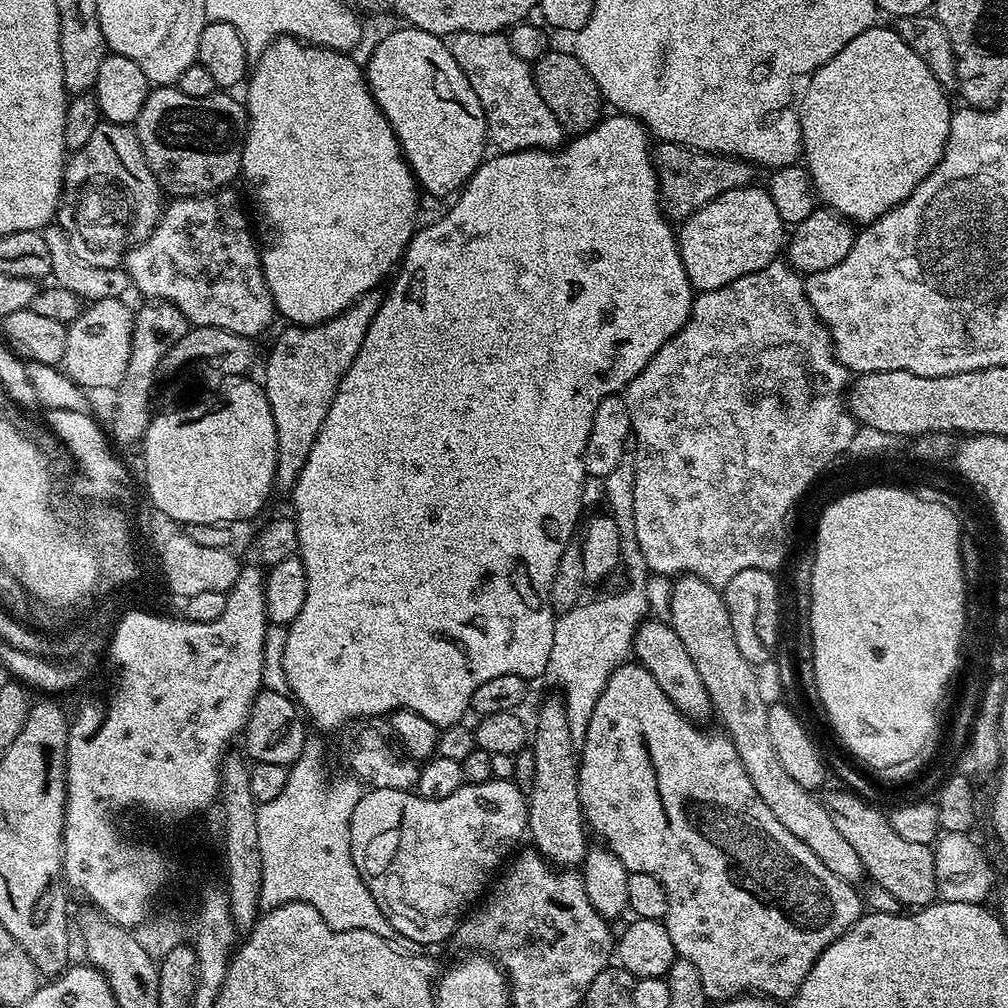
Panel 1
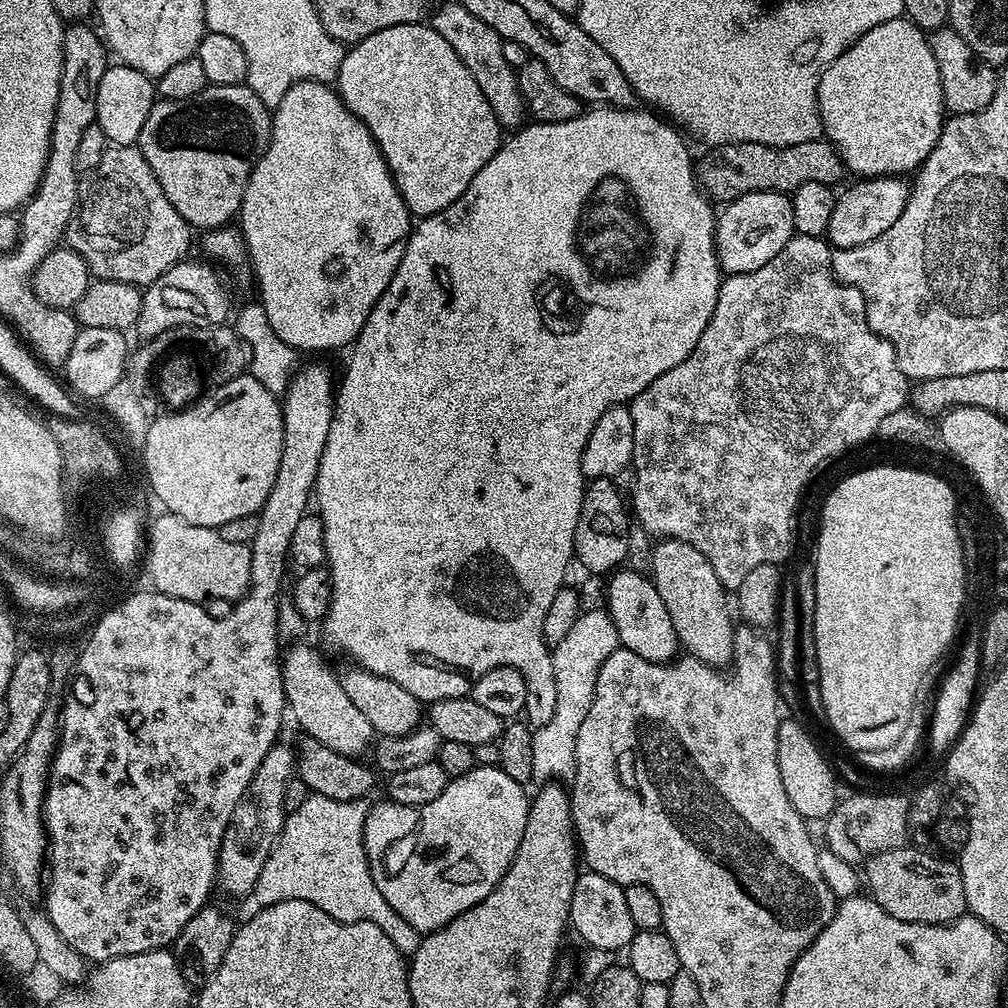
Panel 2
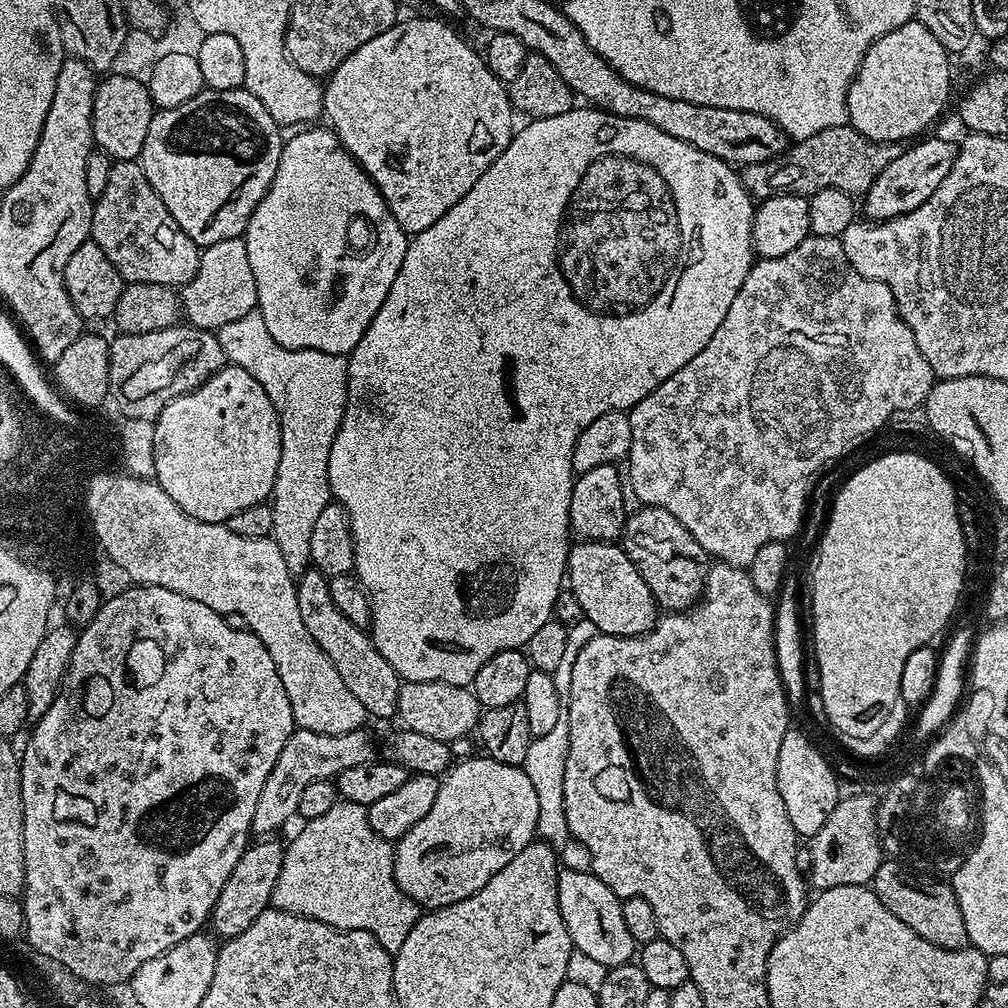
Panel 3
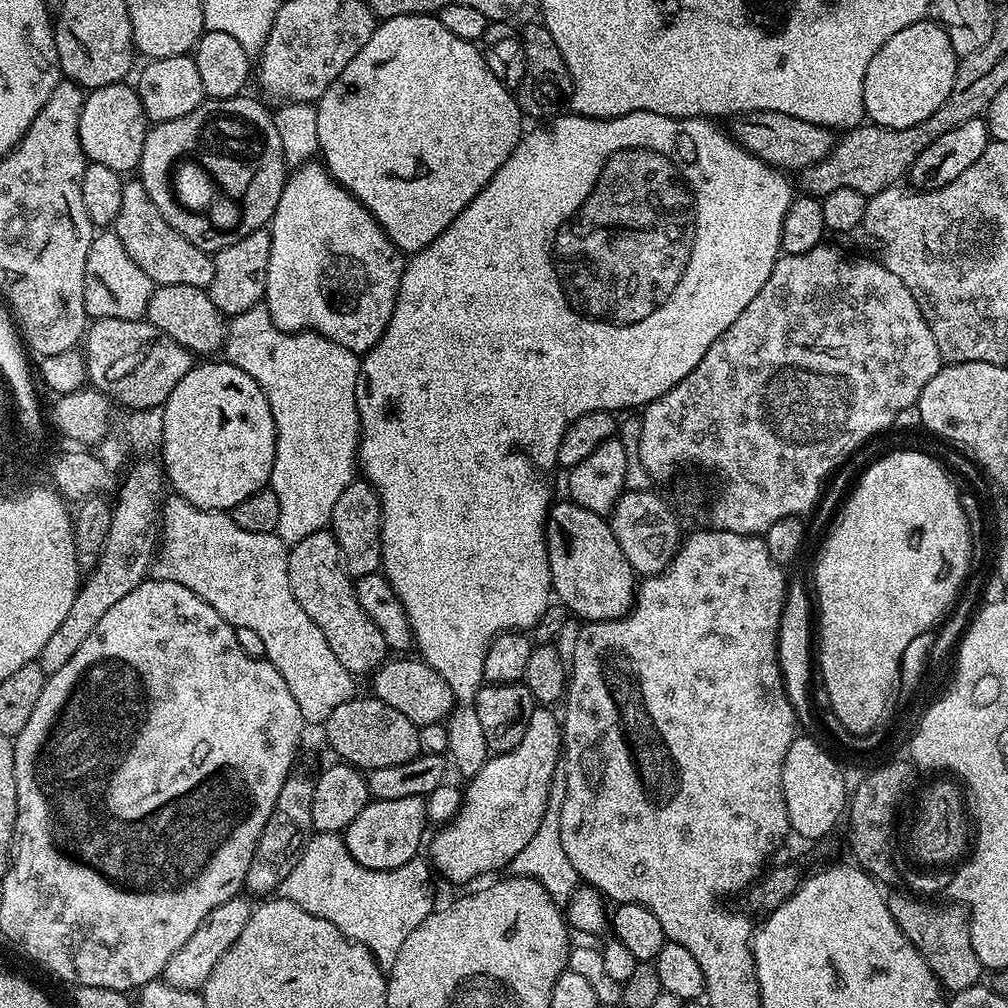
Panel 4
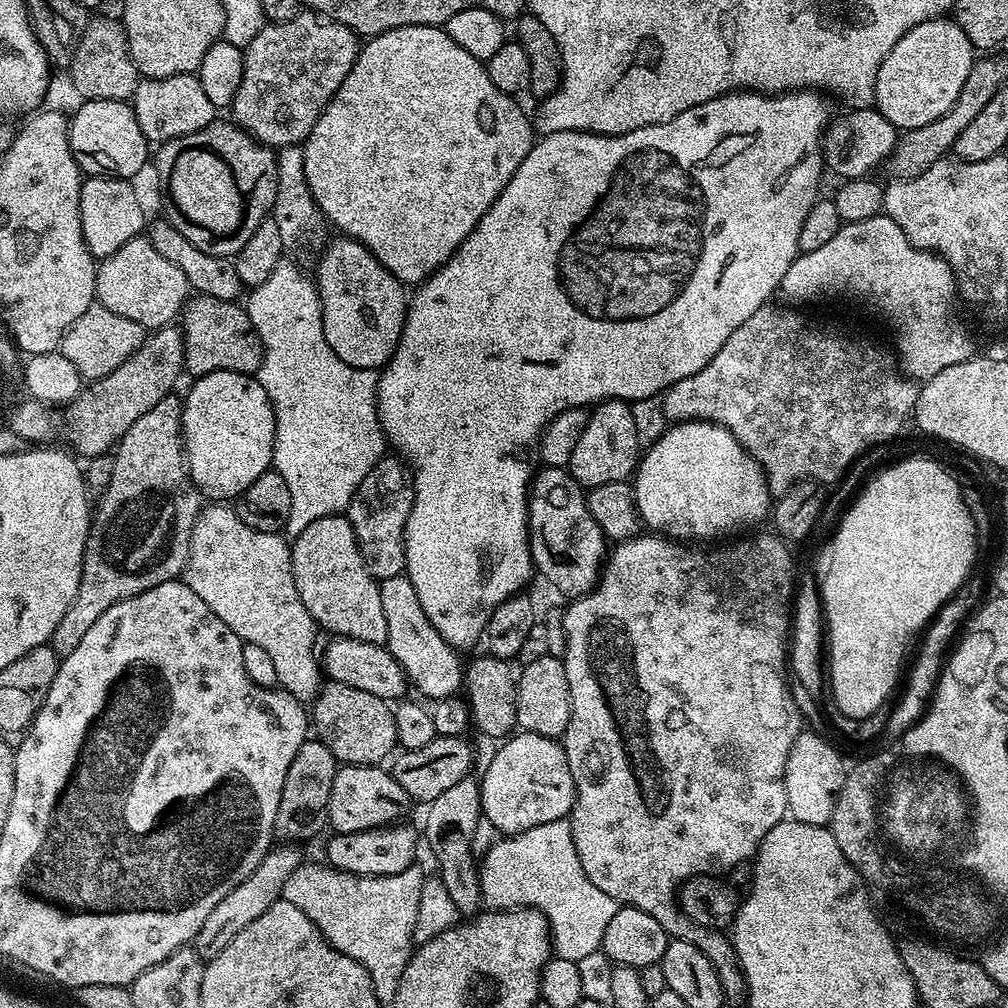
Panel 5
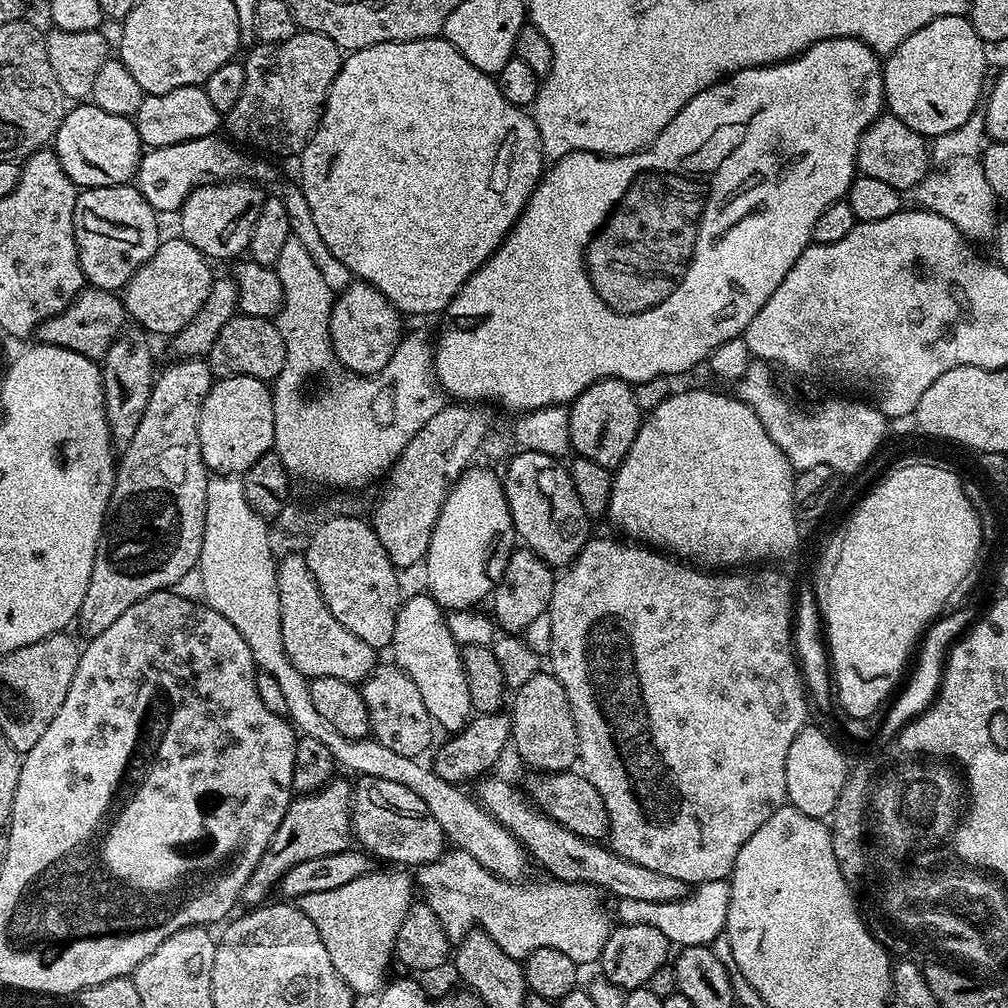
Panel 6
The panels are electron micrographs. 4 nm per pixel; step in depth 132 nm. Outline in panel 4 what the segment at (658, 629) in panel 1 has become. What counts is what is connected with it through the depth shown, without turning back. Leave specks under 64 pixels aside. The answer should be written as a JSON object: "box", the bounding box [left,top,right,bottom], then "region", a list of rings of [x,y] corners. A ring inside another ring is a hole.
{"box":[544,499,638,622],"region":[[[571,499],[553,503],[548,510],[548,521],[544,524],[544,545],[548,548],[548,561],[552,575],[552,591],[555,599],[563,604],[573,617],[584,622],[594,620],[617,620],[627,616],[636,603],[638,573],[626,562],[618,538],[614,538],[611,523],[601,513],[591,512],[572,503]]]}

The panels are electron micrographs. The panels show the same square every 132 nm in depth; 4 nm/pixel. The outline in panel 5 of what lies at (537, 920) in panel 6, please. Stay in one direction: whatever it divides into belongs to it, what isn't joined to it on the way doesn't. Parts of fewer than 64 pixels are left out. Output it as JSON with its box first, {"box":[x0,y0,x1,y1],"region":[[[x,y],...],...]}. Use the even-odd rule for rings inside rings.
{"box":[478,819,618,961],"region":[[[571,819],[545,822],[498,840],[500,841],[485,854],[484,860],[482,856],[482,863],[478,868],[483,903],[492,910],[537,908],[548,919],[548,929],[552,932],[552,950],[556,956],[578,961],[588,954],[601,951],[602,934],[606,934],[606,926],[610,918],[614,918],[618,905],[614,898],[610,898],[610,894],[598,890],[598,886],[594,886],[594,882],[586,878],[586,870],[582,870],[582,862],[578,862],[578,850],[574,850]]]}

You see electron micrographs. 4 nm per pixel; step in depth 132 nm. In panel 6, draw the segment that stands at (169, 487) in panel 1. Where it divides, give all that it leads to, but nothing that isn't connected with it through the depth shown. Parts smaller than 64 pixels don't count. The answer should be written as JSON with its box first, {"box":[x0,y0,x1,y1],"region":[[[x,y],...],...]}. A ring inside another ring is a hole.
{"box":[198,376,274,476],"region":[[[226,376],[217,379],[202,402],[198,438],[209,473],[236,476],[254,466],[262,454],[274,448],[271,387],[253,376]]]}

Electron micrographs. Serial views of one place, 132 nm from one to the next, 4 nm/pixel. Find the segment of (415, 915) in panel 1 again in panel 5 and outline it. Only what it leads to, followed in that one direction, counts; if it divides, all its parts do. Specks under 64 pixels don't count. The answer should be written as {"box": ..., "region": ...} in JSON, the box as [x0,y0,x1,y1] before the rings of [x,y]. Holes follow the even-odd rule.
{"box":[480,731,576,836],"region":[[[521,731],[507,744],[508,752],[498,753],[480,778],[480,805],[485,821],[505,836],[569,817],[576,802],[576,787],[563,743],[551,736]],[[520,748],[528,748],[528,752],[520,752]]]}

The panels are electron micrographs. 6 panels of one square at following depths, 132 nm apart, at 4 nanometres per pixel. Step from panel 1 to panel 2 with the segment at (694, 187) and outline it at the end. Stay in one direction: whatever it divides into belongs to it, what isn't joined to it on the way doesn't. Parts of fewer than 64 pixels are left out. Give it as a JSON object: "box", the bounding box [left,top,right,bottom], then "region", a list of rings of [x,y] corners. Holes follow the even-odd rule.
{"box":[694,139,846,202],"region":[[[827,139],[798,142],[798,146],[775,148],[761,144],[718,144],[707,149],[704,157],[694,164],[696,182],[709,201],[727,202],[742,194],[755,192],[782,192],[791,194],[802,182],[822,182],[836,186],[846,176],[840,155]]]}

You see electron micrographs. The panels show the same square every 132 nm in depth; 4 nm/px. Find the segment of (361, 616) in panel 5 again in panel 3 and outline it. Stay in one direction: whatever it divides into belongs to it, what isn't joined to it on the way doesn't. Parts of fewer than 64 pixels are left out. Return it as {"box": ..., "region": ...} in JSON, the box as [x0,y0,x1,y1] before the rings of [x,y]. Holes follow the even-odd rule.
{"box":[296,570,402,720],"region":[[[315,570],[306,571],[298,578],[296,593],[298,594],[298,610],[302,613],[302,622],[305,624],[306,630],[310,630],[310,634],[314,634],[314,642],[318,642],[318,646],[322,646],[322,650],[326,650],[326,658],[330,658],[330,662],[334,662],[334,670],[338,670],[342,682],[346,682],[350,694],[354,694],[354,698],[358,698],[358,702],[362,702],[369,717],[377,716],[380,720],[386,719],[387,716],[395,717],[402,683],[401,673],[396,672],[394,666],[390,666],[390,662],[386,662],[386,658],[382,658],[382,654],[378,654],[371,635],[365,629],[354,626],[354,622],[350,622],[350,618],[346,618],[346,614],[342,614],[342,610],[338,610],[338,606],[334,606],[334,598],[330,598],[328,581],[329,577]]]}

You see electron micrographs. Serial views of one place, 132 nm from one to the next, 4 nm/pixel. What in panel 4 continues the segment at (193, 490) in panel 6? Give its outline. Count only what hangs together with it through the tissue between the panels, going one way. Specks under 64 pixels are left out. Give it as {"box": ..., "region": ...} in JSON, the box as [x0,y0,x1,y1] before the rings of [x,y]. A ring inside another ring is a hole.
{"box":[38,459,166,674],"region":[[[155,459],[140,460],[128,472],[124,485],[114,496],[110,534],[102,546],[102,554],[92,571],[83,577],[81,586],[76,592],[74,606],[62,618],[58,630],[42,646],[38,657],[40,669],[46,674],[62,670],[70,658],[74,658],[78,646],[86,642],[86,634],[98,626],[104,615],[122,598],[133,595],[136,589],[149,579],[158,551],[158,541],[162,536],[162,505],[166,499],[166,477],[161,465]],[[156,463],[156,464],[155,464]]]}

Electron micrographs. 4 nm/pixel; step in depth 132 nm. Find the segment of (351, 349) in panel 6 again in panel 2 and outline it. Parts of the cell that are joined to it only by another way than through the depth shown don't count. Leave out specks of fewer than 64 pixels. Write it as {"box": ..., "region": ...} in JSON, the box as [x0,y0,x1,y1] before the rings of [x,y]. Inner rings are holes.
{"box":[238,80,414,353],"region":[[[300,80],[297,84],[291,84],[282,102],[272,112],[272,137],[268,149],[259,153],[252,165],[252,173],[248,175],[244,201],[238,213],[238,227],[244,244],[248,247],[250,269],[256,275],[256,284],[260,287],[258,302],[266,310],[266,318],[274,334],[278,334],[282,342],[301,353],[332,352],[335,348],[347,349],[355,341],[366,318],[370,318],[370,310],[374,310],[378,298],[382,298],[386,286],[390,286],[390,278],[394,278],[394,270],[398,270],[398,262],[413,230],[414,217],[409,212],[370,130],[345,106],[339,91],[319,80]]]}

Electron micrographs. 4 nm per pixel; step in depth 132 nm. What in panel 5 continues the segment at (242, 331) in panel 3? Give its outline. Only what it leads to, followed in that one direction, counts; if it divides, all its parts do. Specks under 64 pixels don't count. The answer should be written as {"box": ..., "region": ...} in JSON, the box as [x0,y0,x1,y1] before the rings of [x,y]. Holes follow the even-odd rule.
{"box":[246,258,386,538],"region":[[[281,258],[278,266],[274,266],[270,278],[266,278],[266,282],[262,282],[247,293],[247,296],[249,296],[248,304],[246,303],[246,311],[264,347],[264,357],[260,363],[259,370],[254,375],[259,380],[262,390],[266,390],[274,410],[276,437],[274,438],[272,468],[278,474],[282,474],[282,478],[286,478],[286,487],[290,489],[290,518],[288,519],[286,532],[289,537],[295,538],[298,534],[302,534],[302,530],[306,530],[306,526],[310,526],[310,522],[318,522],[318,518],[335,516],[347,509],[354,490],[358,490],[358,486],[362,486],[362,478],[366,478],[366,474],[370,474],[370,470],[374,470],[377,462],[386,455],[386,437],[376,413],[377,369],[350,366],[346,362],[342,362],[342,358],[338,358],[338,354],[334,354],[334,350],[330,350],[330,342],[326,342],[324,337],[324,319],[320,309],[320,291],[316,288],[315,279],[309,273],[307,276],[294,261],[288,259]]]}

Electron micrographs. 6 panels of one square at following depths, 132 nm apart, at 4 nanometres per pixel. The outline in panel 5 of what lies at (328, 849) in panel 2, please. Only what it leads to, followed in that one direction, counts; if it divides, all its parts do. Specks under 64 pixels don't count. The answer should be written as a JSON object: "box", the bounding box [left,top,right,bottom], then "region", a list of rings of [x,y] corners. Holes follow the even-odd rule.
{"box":[282,862,426,1005],"region":[[[301,862],[290,874],[282,898],[298,906],[334,950],[358,961],[370,974],[381,1005],[391,1005],[414,951],[412,936],[426,872],[414,863],[397,876],[355,876],[319,863]]]}

